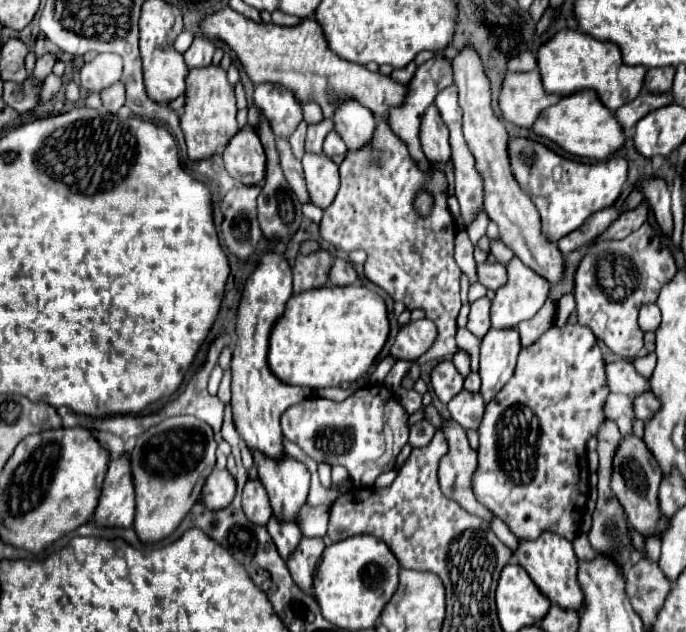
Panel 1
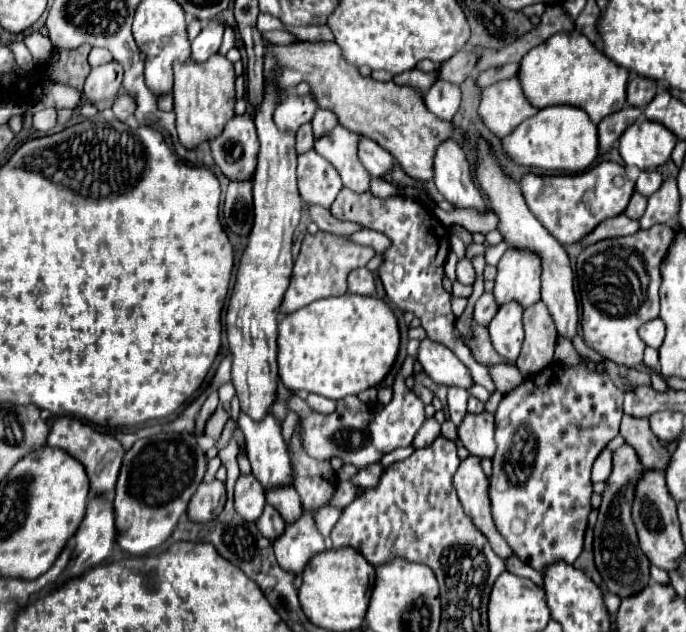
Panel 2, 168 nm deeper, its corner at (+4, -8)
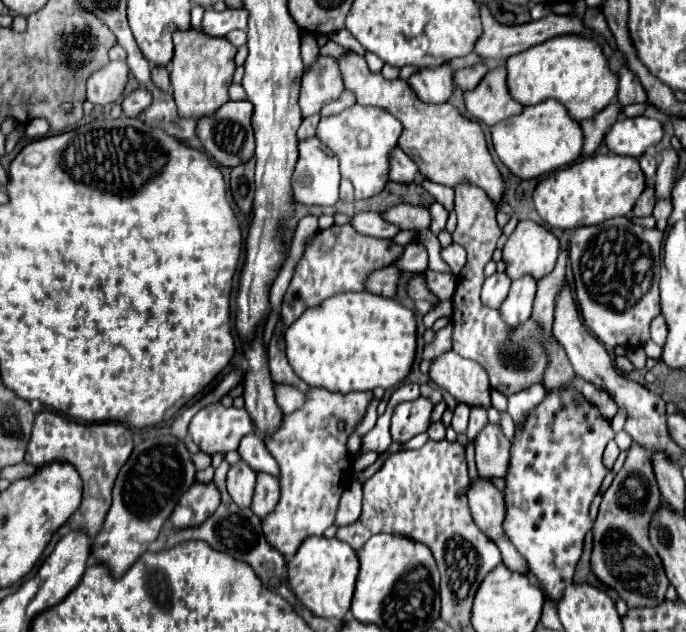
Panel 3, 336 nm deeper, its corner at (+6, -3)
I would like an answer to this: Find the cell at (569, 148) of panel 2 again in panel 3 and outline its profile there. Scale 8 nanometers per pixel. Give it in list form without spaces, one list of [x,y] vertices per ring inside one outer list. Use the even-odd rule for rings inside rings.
[[[542,101],[534,107],[524,107],[524,111],[512,119],[496,123],[492,129],[494,151],[500,161],[518,177],[532,179],[544,173],[562,169],[580,159],[580,149],[584,143],[584,133],[580,133],[580,123],[568,117],[564,105],[556,101]]]

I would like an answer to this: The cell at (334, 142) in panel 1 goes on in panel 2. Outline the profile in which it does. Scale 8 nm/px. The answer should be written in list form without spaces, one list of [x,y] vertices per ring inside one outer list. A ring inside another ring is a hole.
[[[338,124],[334,130],[316,140],[314,150],[326,156],[336,166],[346,188],[350,188],[356,194],[362,194],[370,190],[372,176],[358,158],[358,142],[360,142],[358,134]]]

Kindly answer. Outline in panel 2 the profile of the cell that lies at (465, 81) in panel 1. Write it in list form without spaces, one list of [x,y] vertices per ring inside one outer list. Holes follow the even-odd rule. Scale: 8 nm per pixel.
[[[482,138],[476,140],[476,150],[478,150],[478,182],[480,182],[480,188],[488,194],[492,210],[500,218],[498,230],[504,234],[504,240],[512,248],[528,248],[542,256],[542,302],[546,304],[546,308],[556,324],[558,334],[572,340],[578,334],[578,302],[576,302],[576,294],[574,294],[574,272],[570,268],[566,250],[534,218],[534,214],[530,214],[530,210],[522,198],[520,186],[510,176],[504,174],[498,160],[494,158],[490,146]]]

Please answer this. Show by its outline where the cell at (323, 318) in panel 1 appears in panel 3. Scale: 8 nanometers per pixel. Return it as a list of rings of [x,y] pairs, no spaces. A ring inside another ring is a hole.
[[[338,293],[316,309],[306,309],[284,333],[286,357],[294,373],[310,387],[350,393],[402,383],[416,353],[416,317],[396,299],[360,293]]]

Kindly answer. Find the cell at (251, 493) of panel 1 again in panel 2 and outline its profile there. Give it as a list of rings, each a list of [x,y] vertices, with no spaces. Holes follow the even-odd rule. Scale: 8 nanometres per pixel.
[[[240,474],[234,490],[234,506],[238,514],[248,522],[254,522],[258,514],[262,514],[264,504],[266,500],[264,500],[262,484],[254,478],[254,474]]]

